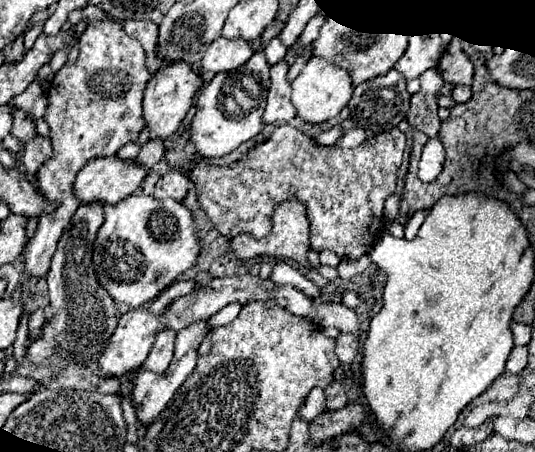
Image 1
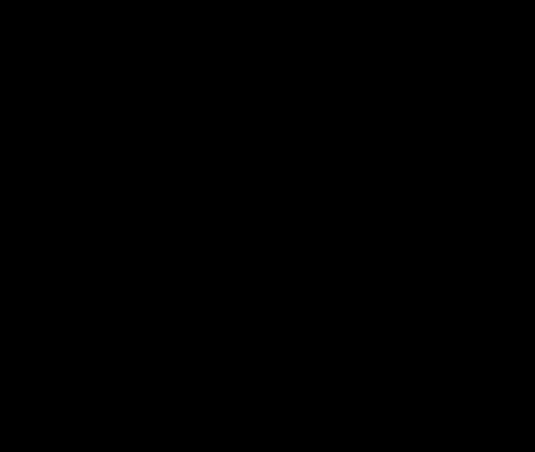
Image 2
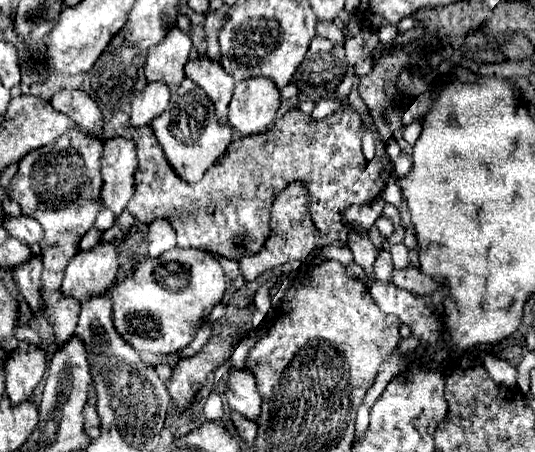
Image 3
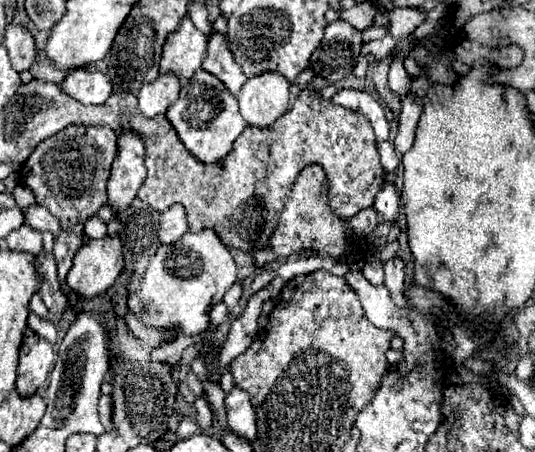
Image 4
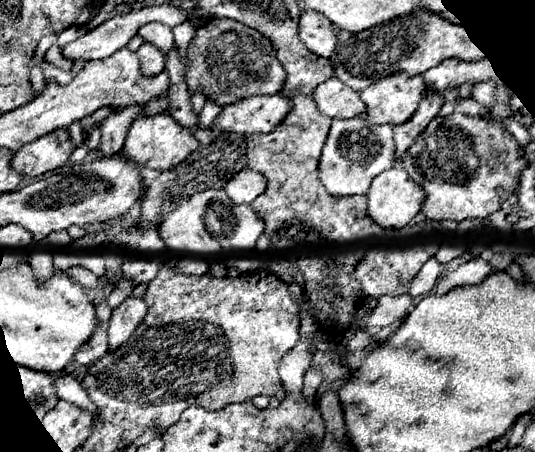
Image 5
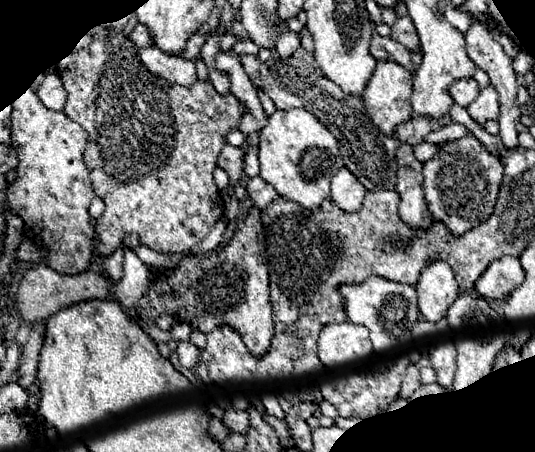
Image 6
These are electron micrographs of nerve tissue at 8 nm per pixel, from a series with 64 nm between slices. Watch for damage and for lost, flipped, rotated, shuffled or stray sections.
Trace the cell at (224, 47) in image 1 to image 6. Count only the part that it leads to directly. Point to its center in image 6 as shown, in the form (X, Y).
(436, 286)

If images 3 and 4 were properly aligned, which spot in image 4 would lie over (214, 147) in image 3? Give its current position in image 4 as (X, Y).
(224, 135)

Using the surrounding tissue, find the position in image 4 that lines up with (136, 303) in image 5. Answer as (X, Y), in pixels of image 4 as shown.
(239, 400)

